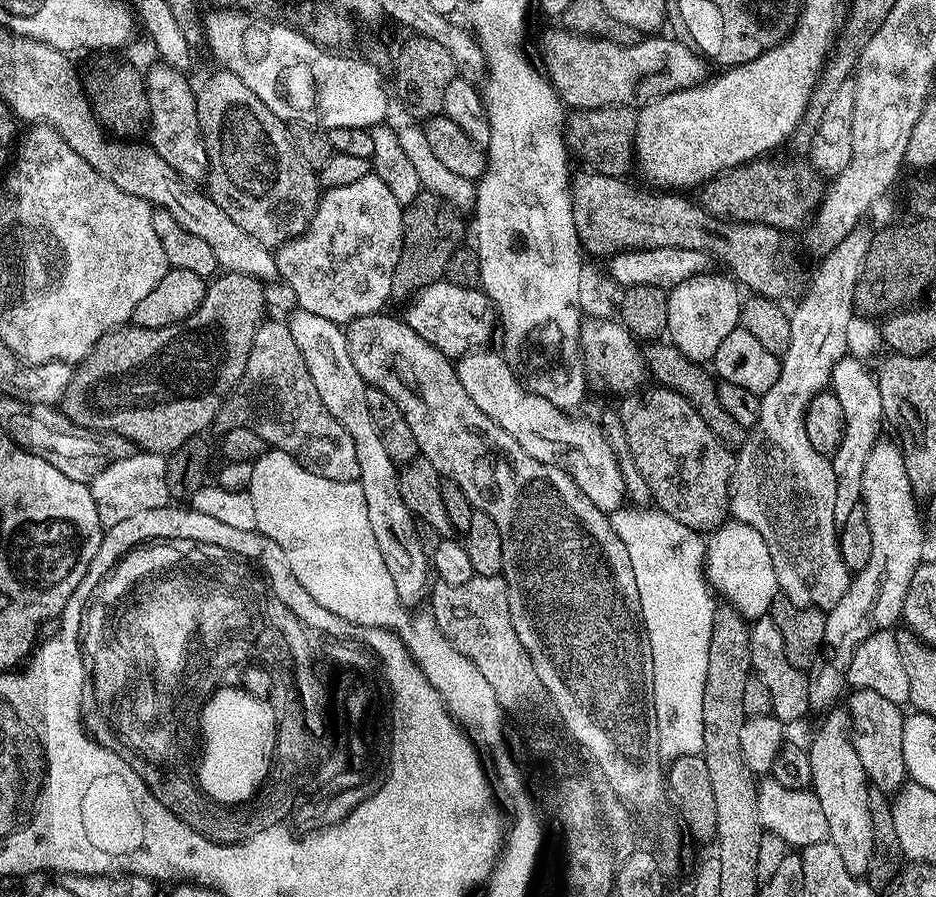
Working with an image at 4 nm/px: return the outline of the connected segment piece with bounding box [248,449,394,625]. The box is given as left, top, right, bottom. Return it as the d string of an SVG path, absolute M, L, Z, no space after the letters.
M267 449L253 461L248 491L256 511L257 531L282 546L292 573L319 609L349 624L374 622L378 588L392 592L394 582L370 527L366 498L359 481L314 478L292 464L288 456Z

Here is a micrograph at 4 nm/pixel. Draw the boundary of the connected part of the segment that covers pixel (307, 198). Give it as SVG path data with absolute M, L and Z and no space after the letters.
M227 70L216 71L220 72L214 73L201 88L199 85L196 92L198 126L208 159L206 191L235 224L242 226L242 230L250 234L250 238L275 250L307 230L316 213L316 207L320 205L320 181L317 173L308 168L306 162L302 162L302 158L296 153L289 125L279 120L270 110L270 106L266 106L266 102L262 102L262 98L258 98L258 94L254 94L254 90L246 86L246 82L242 82L242 78Z

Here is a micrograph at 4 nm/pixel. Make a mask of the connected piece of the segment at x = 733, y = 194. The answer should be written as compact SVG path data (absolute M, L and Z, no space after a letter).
M772 158L750 160L709 180L706 185L706 210L709 214L717 216L719 220L769 224L777 230L796 228L800 223L803 225L819 205L822 195L821 177L811 163L779 164L776 160L768 159Z

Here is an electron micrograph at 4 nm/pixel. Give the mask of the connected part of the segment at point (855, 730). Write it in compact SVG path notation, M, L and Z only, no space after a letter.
M852 688L847 693L846 717L848 731L852 739L854 751L862 761L862 770L866 770L869 781L885 793L895 793L905 783L904 759L902 758L902 726L905 713L901 705L890 702L890 698L882 698L882 694L874 694L874 690Z

